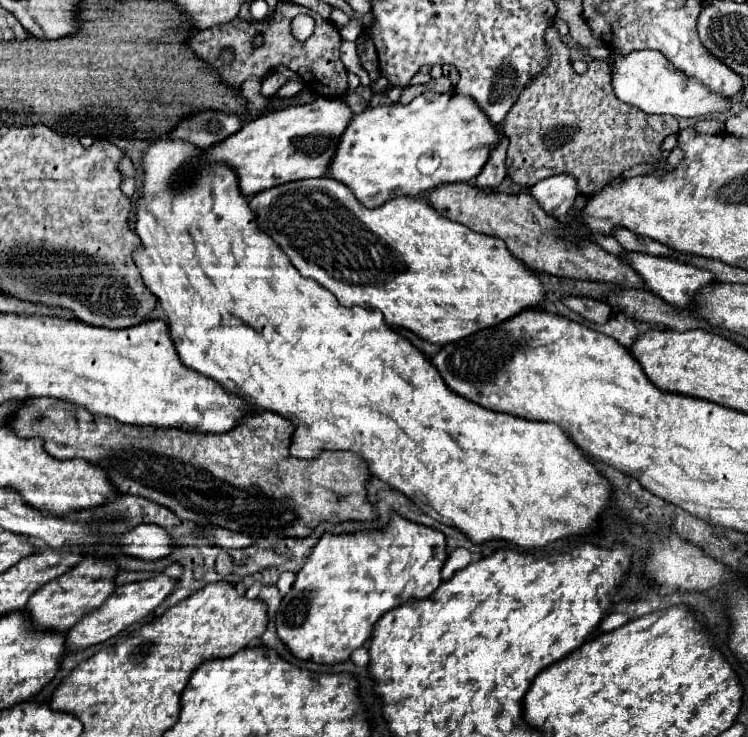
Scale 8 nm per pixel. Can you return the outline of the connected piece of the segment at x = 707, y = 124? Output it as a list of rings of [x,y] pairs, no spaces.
[[[716,120],[698,121],[694,126],[695,131],[700,134],[715,134],[725,130],[725,123]]]

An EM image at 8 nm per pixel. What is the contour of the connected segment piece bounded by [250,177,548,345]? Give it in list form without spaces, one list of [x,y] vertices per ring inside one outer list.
[[[322,177],[322,179],[306,179],[306,181],[296,181],[296,183],[288,183],[282,187],[272,187],[268,191],[262,191],[258,195],[254,195],[250,199],[250,207],[252,211],[258,215],[258,223],[260,227],[284,249],[284,253],[290,257],[292,265],[300,271],[300,275],[310,277],[314,281],[320,281],[330,293],[336,295],[336,299],[344,305],[344,307],[352,307],[352,305],[360,305],[366,309],[378,309],[384,315],[384,321],[390,327],[404,327],[412,333],[416,333],[418,337],[436,343],[436,345],[444,345],[444,343],[452,343],[458,339],[464,339],[480,329],[488,329],[494,327],[498,323],[504,323],[508,319],[512,319],[514,315],[526,311],[526,309],[542,309],[544,305],[544,297],[548,293],[548,289],[542,285],[542,281],[538,279],[538,275],[528,269],[518,257],[514,257],[506,243],[498,237],[490,237],[490,235],[482,235],[476,233],[472,229],[468,229],[466,225],[460,225],[456,221],[450,221],[446,217],[442,217],[440,213],[436,213],[424,199],[416,199],[416,197],[398,197],[398,199],[390,199],[380,207],[368,209],[364,207],[352,193],[350,187],[346,187],[344,183],[332,179],[332,177]]]

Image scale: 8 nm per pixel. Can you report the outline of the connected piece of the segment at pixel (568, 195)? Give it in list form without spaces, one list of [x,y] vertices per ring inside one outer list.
[[[568,173],[548,177],[544,181],[538,181],[530,189],[530,193],[548,215],[552,215],[554,219],[564,219],[570,213],[574,199],[578,197],[576,177]]]

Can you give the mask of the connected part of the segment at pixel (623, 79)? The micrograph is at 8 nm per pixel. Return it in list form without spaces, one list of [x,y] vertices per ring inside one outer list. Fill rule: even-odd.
[[[632,51],[626,57],[612,53],[610,57],[614,61],[612,87],[616,97],[628,105],[642,109],[644,113],[694,119],[708,113],[726,113],[732,109],[730,99],[712,93],[696,79],[684,75],[682,71],[676,71],[676,67],[660,51]]]

